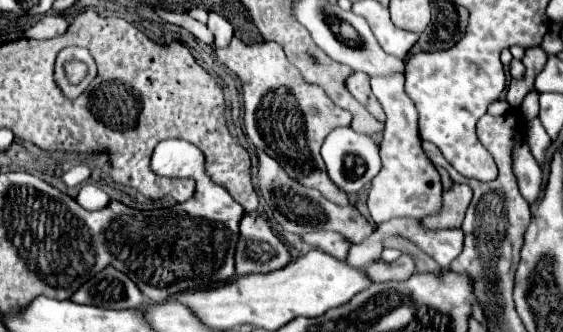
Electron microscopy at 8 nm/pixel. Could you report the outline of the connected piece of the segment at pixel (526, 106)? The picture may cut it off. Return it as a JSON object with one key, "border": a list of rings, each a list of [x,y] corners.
{"border":[[[531,92],[531,94],[525,96],[525,100],[523,100],[523,104],[521,104],[521,112],[523,112],[523,116],[525,116],[527,120],[533,120],[533,118],[537,116],[537,110],[539,110],[537,96],[539,96],[537,92]]]}

